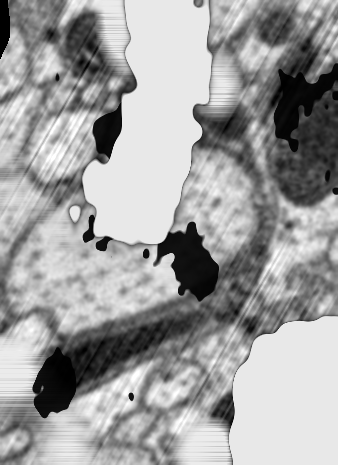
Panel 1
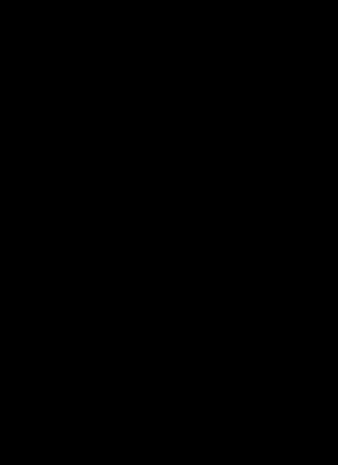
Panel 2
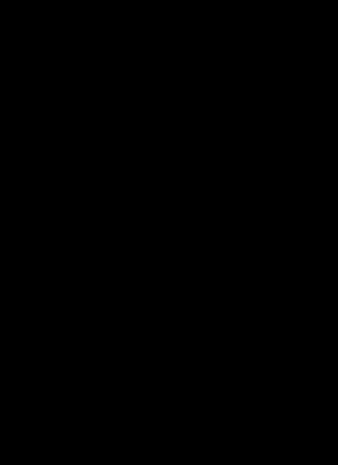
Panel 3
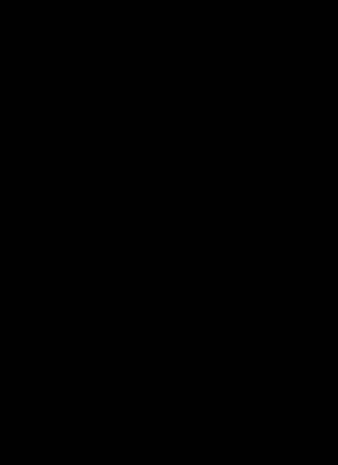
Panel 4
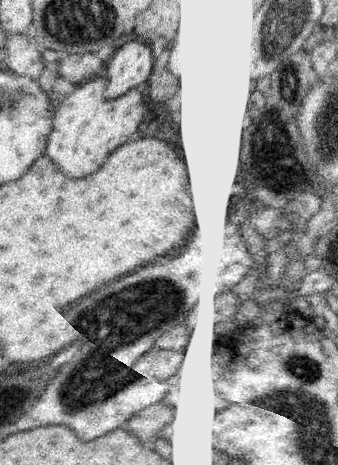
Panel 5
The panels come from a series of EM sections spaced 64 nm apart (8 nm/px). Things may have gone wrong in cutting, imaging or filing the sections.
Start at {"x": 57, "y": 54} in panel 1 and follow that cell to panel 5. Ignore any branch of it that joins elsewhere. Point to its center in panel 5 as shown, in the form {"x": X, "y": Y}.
{"x": 15, "y": 8}

